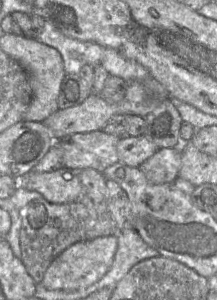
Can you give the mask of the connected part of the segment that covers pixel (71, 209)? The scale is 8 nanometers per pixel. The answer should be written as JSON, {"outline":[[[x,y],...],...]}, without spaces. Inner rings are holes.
{"outline":[[[86,195],[63,204],[51,203],[42,197],[27,204],[21,210],[21,217],[21,261],[35,283],[41,283],[51,262],[72,244],[118,232],[106,204],[93,202]]]}

